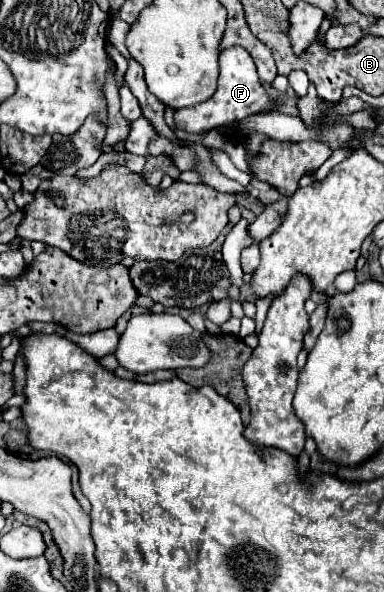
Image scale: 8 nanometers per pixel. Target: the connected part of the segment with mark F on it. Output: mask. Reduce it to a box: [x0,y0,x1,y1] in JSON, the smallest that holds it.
[174,47,270,133]

